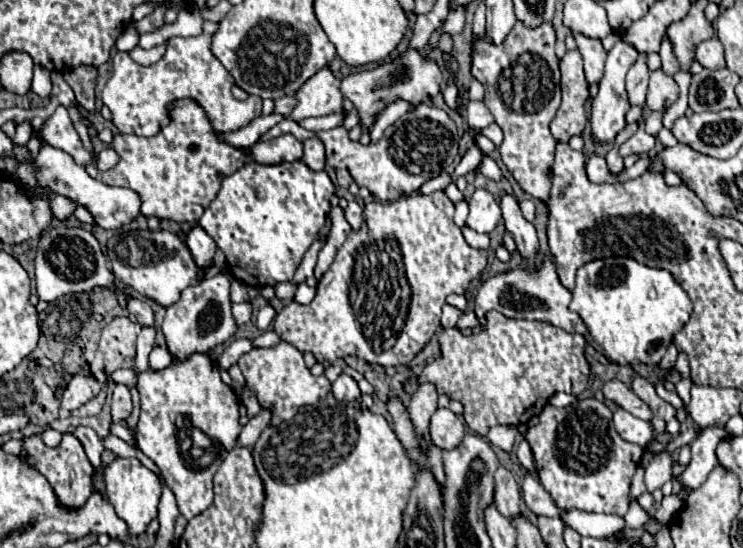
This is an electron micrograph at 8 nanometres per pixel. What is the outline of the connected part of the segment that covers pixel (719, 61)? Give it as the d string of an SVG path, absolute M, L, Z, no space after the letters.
M714 36L710 40L700 42L698 48L696 48L696 60L704 68L710 68L710 70L724 68L726 66L726 60L724 60L724 48L722 48L720 40Z

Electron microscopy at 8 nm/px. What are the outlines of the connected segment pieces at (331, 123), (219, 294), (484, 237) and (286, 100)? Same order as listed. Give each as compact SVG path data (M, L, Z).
M344 112L330 114L330 116L324 116L324 118L308 118L308 120L302 122L302 126L308 128L308 130L330 130L330 128L340 126L342 120L344 120Z
M220 272L214 278L202 280L198 286L190 286L182 292L180 300L172 304L164 316L162 332L166 336L168 352L174 360L184 362L192 354L210 354L214 348L222 346L226 340L230 340L238 324L232 318L230 310L230 296L228 296L228 274Z
M462 228L462 234L466 238L466 242L472 246L472 248L478 248L478 250L488 250L488 234L478 234L470 228Z
M284 96L284 98L276 100L274 104L276 104L276 106L274 106L274 112L276 112L276 114L288 116L288 114L292 112L292 108L296 106L296 98L294 98L294 96Z

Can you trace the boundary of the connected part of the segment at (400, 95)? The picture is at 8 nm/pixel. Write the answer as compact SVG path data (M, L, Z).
M408 48L402 54L394 56L392 60L384 62L382 68L378 66L374 70L364 70L364 72L346 76L342 80L340 90L342 90L344 98L348 98L354 104L358 114L368 118L368 116L376 114L376 106L380 102L382 102L382 110L396 100L406 100L410 106L430 102L432 96L436 96L440 92L440 84L442 84L442 72L440 72L440 66L436 64L436 60L428 58L420 50Z

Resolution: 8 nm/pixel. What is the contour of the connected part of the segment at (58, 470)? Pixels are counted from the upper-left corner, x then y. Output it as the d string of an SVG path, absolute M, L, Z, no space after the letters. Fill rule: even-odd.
M38 434L24 438L20 458L28 466L36 468L42 476L46 476L46 480L52 484L52 488L56 492L56 498L60 500L60 504L64 504L64 508L80 508L80 504L86 504L88 496L92 494L94 468L92 468L92 464L88 464L88 456L86 456L80 440L76 440L74 434L64 434L60 446L56 446L56 448L48 448Z

